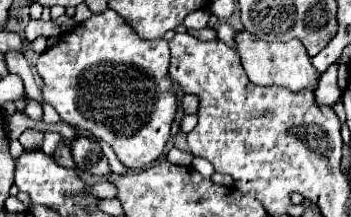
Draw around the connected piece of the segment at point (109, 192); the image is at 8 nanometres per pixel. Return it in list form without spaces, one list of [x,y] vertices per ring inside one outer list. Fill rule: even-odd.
[[[99,182],[94,185],[88,185],[85,191],[99,198],[115,198],[117,194],[117,189],[110,182]]]

